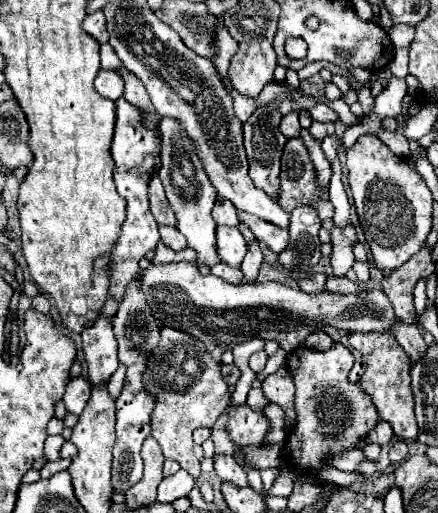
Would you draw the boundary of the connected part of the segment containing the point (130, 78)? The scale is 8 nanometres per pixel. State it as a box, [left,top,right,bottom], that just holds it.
[116,67,160,121]

